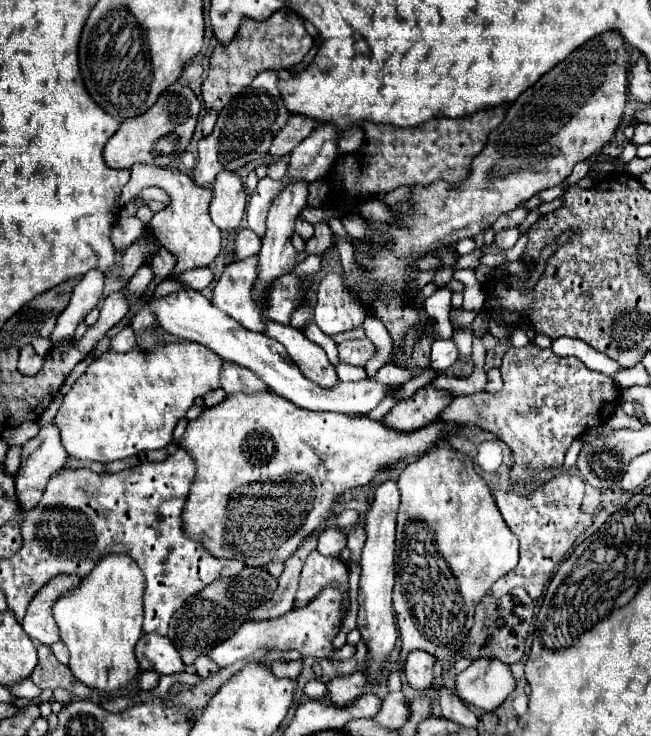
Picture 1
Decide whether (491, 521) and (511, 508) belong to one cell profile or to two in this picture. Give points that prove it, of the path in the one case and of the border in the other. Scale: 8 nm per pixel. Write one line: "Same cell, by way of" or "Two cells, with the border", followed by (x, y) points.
Two cells, with the border (490, 594), (492, 586), (502, 576), (512, 571), (519, 562), (519, 540), (504, 522), (496, 506), (496, 501), (493, 499), (491, 489)

